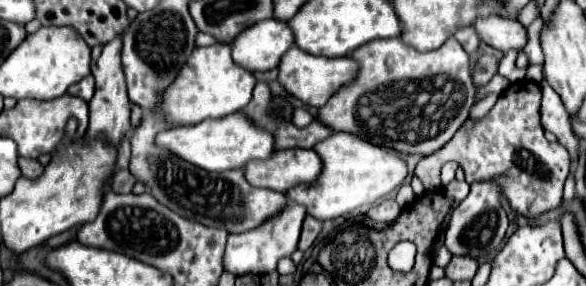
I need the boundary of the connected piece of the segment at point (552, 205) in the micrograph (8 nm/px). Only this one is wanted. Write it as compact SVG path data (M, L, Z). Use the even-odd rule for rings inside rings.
M518 81L510 85L490 109L486 117L480 121L466 121L462 129L444 145L440 151L424 157L414 175L422 181L426 192L442 188L440 179L441 167L447 161L458 161L464 167L466 181L496 181L500 185L502 197L508 199L508 205L518 215L540 217L548 211L560 207L564 181L570 175L570 155L558 145L550 143L544 137L544 129L540 125L540 85L534 81Z

